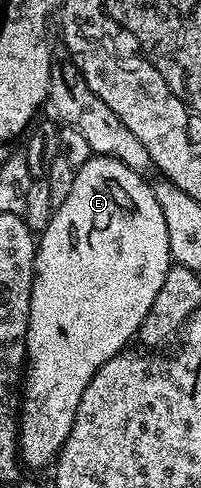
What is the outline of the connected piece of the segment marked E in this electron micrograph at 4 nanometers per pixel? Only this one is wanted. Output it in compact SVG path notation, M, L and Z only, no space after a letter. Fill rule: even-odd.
M93 155L87 160L82 167L75 170L75 181L71 185L71 193L67 193L67 201L63 201L63 205L54 207L50 217L49 224L40 232L39 246L37 249L37 256L35 257L35 265L33 266L33 288L31 289L31 309L29 310L29 324L27 325L27 341L25 342L25 370L23 372L23 390L21 392L21 405L19 408L19 426L17 429L17 450L19 452L19 459L22 464L25 463L29 467L45 467L56 460L57 455L61 451L61 447L67 441L67 437L71 433L71 425L75 421L75 413L79 409L79 401L83 401L83 389L87 389L87 385L91 385L91 377L95 377L95 373L99 373L99 369L103 365L107 365L107 361L111 361L111 357L115 357L120 351L126 350L130 346L129 343L134 342L135 336L141 330L141 322L147 317L147 313L151 309L151 305L155 305L155 296L158 295L159 289L163 286L163 277L167 277L169 268L171 266L171 256L169 253L169 242L167 241L167 221L163 221L163 209L159 209L159 201L155 201L155 193L152 186L137 175L131 169L127 169L127 165L123 165L123 161L112 159L106 155Z

